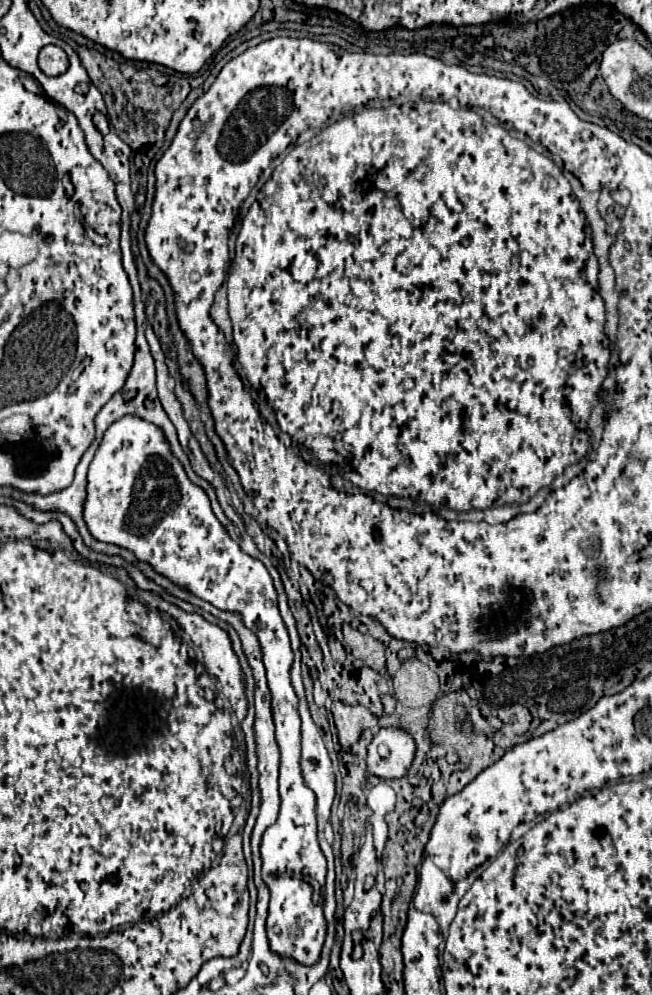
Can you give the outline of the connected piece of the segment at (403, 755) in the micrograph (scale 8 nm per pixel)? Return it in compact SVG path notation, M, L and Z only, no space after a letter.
M382 727L368 745L368 771L380 779L404 777L416 755L412 735L400 727Z

